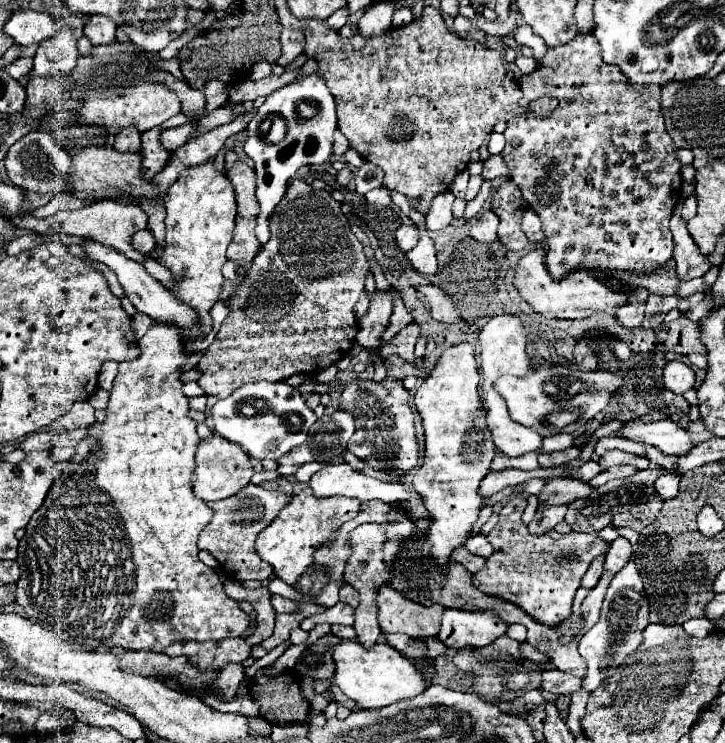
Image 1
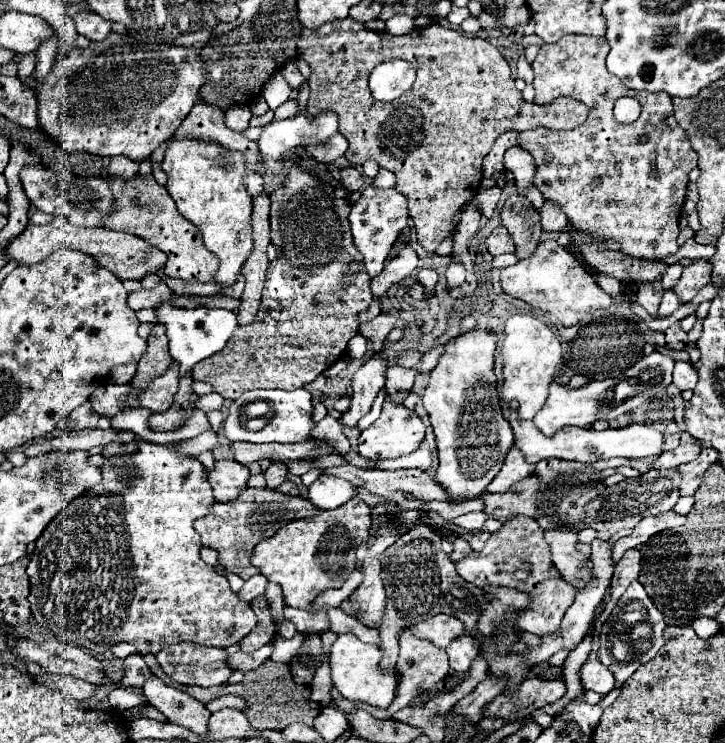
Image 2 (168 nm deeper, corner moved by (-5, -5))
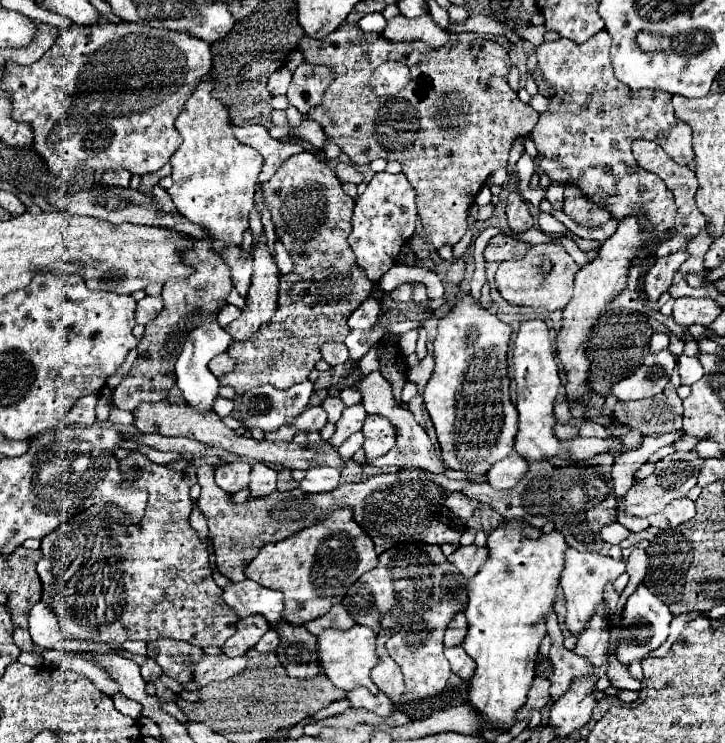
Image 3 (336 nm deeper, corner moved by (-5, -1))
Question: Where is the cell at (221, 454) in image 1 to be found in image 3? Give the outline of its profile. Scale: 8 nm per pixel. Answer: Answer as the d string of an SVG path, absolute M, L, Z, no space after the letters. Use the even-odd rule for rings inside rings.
M237 461L237 463L215 467L215 485L221 487L229 495L241 489L247 489L249 481L251 481L251 465L247 461Z

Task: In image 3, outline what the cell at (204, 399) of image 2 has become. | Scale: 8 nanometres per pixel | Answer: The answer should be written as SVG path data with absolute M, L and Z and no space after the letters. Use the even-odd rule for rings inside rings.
M219 397L219 399L215 401L215 413L217 413L219 417L231 415L231 411L233 411L233 409L235 409L233 399L223 399L223 397Z

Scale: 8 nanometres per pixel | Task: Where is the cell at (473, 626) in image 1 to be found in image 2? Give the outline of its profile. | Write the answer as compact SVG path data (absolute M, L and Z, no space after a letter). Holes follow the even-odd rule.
M463 633L455 641L451 641L451 645L447 647L447 657L449 657L451 669L455 669L459 673L469 669L471 661L477 657L477 653L479 653L479 641L475 641L475 637L469 633Z

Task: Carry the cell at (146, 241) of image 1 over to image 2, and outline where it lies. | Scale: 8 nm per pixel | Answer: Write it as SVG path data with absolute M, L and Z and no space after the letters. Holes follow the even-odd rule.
M61 215L47 225L29 225L17 239L13 239L7 245L7 255L9 259L17 259L25 265L31 265L31 263L43 261L47 255L51 255L55 249L61 249L61 247L71 247L91 255L101 267L109 269L119 279L143 279L147 273L155 273L167 261L167 255L161 249L155 249L151 243L147 243L137 235L111 231L105 227L93 227L93 229L77 227L77 225L71 225L67 217L61 217Z

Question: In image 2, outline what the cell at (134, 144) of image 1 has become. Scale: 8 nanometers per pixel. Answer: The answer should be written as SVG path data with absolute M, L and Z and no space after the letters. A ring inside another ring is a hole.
M117 155L111 159L109 163L109 173L111 175L119 175L119 177L135 177L139 171L139 163L135 163L133 159L125 157L125 155Z

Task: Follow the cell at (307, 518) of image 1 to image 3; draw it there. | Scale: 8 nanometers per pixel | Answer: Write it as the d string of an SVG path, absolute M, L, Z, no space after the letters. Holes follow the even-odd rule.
M337 509L327 521L299 531L295 537L265 545L247 565L245 575L267 589L283 593L283 621L303 625L305 621L323 617L331 605L341 603L347 589L367 571L377 567L377 553L371 537L355 525L351 509Z

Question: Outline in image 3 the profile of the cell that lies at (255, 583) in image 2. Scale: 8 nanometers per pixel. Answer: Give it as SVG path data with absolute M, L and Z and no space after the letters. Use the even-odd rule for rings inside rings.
M245 579L241 583L229 583L223 587L223 601L239 615L263 615L271 625L281 621L283 595L279 591L263 589L255 581Z

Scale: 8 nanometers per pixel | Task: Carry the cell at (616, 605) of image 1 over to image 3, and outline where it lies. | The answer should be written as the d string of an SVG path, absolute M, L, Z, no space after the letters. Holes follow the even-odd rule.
M639 585L637 591L629 597L623 621L625 625L647 625L647 633L637 641L619 641L617 657L623 665L629 665L635 659L645 659L653 649L657 649L669 637L669 623L673 615L665 603L661 603L645 585Z

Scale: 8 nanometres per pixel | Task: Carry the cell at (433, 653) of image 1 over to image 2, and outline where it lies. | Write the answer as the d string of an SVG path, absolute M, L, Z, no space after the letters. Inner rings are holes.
M403 631L399 637L399 659L397 659L397 671L399 671L399 693L395 697L395 701L391 703L391 707L387 709L375 709L371 705L357 705L357 709L367 709L371 711L371 715L385 719L391 717L395 711L407 707L419 693L431 689L437 681L441 681L447 671L449 671L449 661L447 661L447 653L441 647L435 647L433 643L419 639L419 637L411 637L411 633Z

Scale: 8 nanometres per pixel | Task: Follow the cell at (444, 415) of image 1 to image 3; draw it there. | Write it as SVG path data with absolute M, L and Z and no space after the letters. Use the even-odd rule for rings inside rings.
M471 293L439 319L435 337L435 369L425 387L425 405L435 425L443 461L449 469L487 473L495 461L513 451L517 409L509 397L507 349L511 327L483 309Z

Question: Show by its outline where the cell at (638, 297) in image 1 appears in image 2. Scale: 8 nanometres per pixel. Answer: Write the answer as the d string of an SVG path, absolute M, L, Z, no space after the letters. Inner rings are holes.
M651 283L651 285L641 285L637 291L637 303L651 315L657 317L657 307L663 297L663 287L661 283Z

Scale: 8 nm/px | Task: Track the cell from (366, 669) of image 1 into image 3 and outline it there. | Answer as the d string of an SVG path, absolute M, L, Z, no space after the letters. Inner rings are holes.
M355 625L349 631L335 631L325 629L317 635L317 651L319 651L319 665L323 673L333 681L333 685L341 687L343 691L351 691L355 685L367 687L371 693L379 693L377 685L371 681L371 669L377 665L377 651L375 651L375 635L365 625Z

